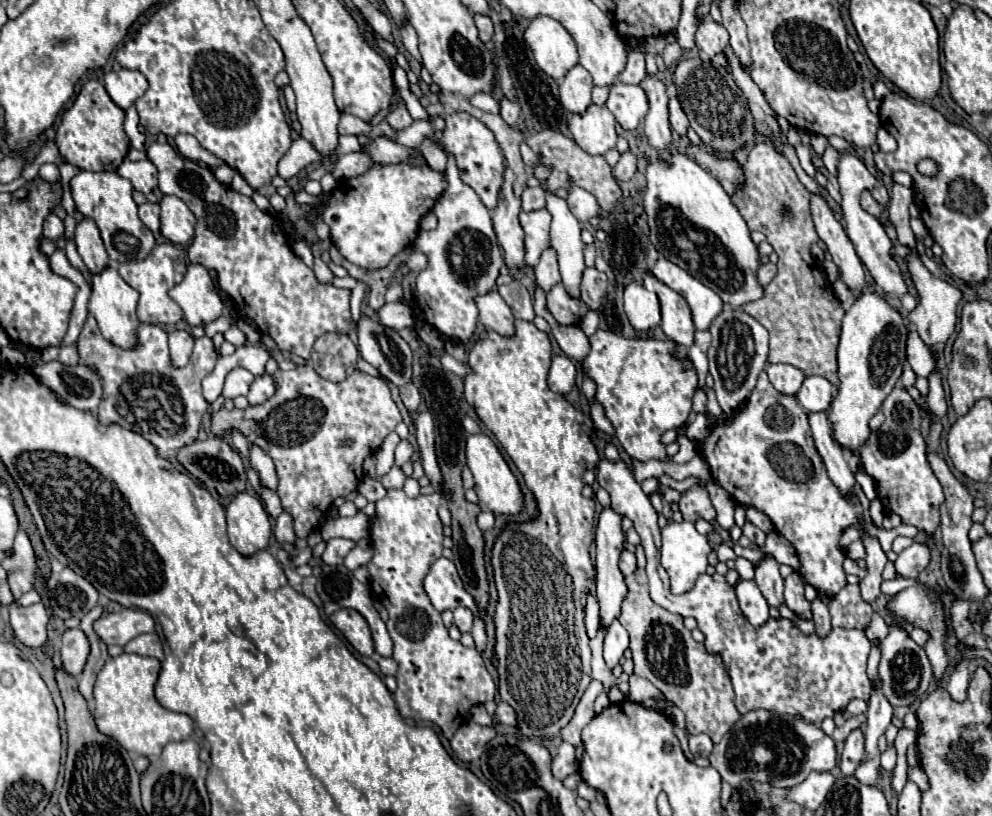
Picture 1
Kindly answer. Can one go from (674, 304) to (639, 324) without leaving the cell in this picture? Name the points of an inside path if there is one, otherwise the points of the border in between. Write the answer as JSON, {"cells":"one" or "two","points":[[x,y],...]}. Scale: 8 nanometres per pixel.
{"cells":"two","points":[[641,281],[649,290],[654,290],[654,293],[656,293],[658,299],[660,300],[661,323],[659,327]]}

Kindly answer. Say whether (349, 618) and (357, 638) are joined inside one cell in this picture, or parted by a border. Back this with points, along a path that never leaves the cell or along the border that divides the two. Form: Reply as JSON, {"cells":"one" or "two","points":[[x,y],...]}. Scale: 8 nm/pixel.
{"cells":"one","points":[[356,627]]}

